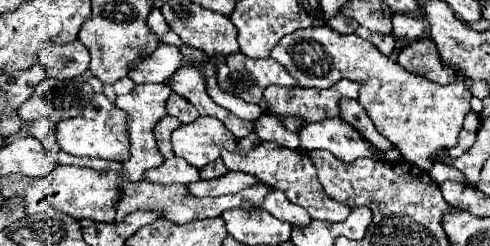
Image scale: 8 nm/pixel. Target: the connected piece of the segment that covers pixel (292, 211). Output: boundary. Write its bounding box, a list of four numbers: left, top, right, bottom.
[259,190,311,226]

